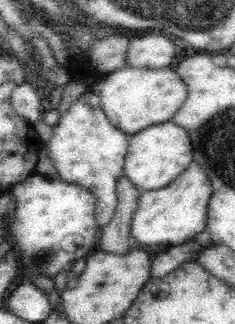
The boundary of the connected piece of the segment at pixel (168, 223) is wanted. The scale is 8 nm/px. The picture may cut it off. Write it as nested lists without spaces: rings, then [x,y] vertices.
[[[192,163],[178,178],[162,189],[142,191],[130,221],[130,236],[142,245],[180,245],[207,227],[211,179],[206,171]]]

